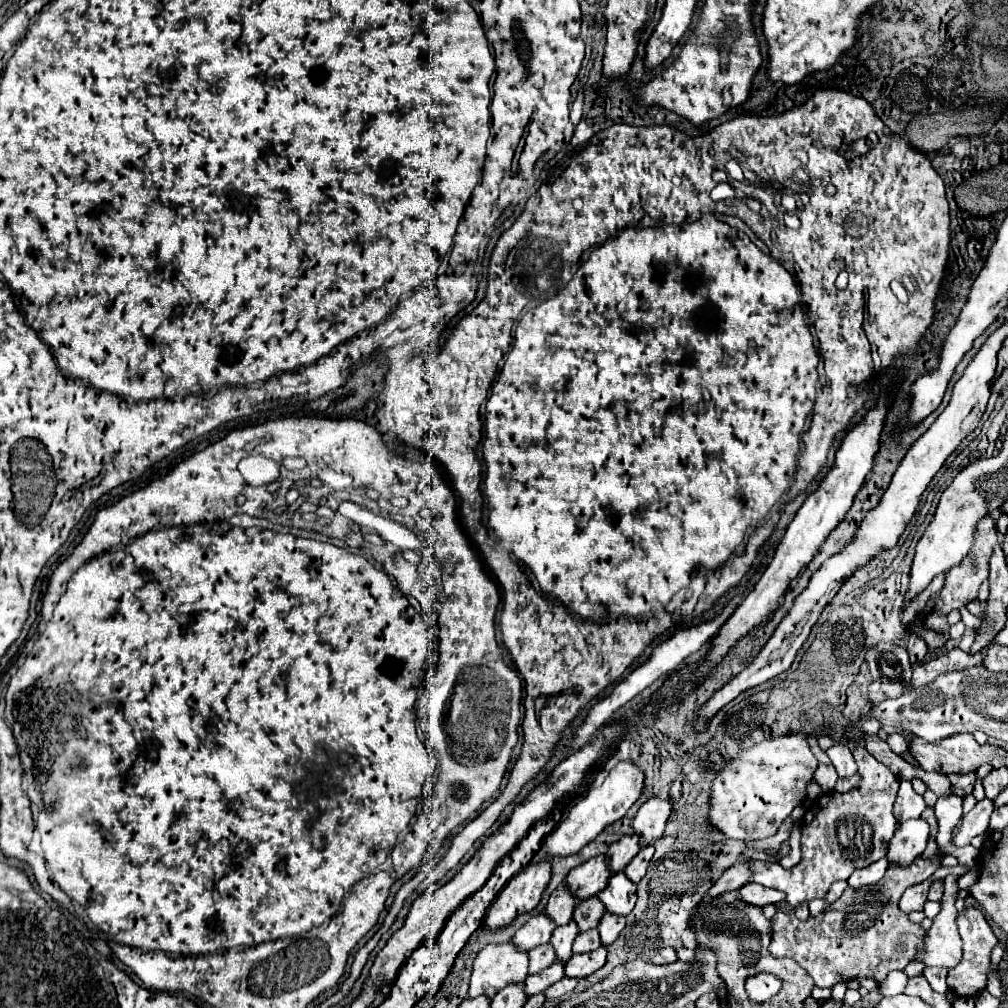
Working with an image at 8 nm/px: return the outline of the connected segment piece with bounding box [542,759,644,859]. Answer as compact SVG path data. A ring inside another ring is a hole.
M630 759L620 761L614 769L610 769L610 773L606 775L600 787L590 787L584 797L580 797L576 803L568 807L564 819L554 827L554 831L542 843L542 851L546 853L546 857L552 859L552 857L566 857L566 855L578 853L598 833L602 833L604 827L612 825L614 821L626 815L626 811L638 801L642 787L644 787L642 769L638 769L638 765L634 765L634 761Z

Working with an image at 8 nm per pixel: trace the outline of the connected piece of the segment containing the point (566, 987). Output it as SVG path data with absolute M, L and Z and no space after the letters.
M564 977L562 981L558 981L558 983L550 985L550 989L546 989L546 991L544 991L544 995L546 995L548 999L562 999L562 997L566 997L566 995L570 995L570 993L574 991L576 983L578 983L576 979Z

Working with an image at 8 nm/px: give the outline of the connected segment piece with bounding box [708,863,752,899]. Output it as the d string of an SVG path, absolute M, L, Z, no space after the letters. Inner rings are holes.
M736 863L732 865L730 869L726 869L720 879L710 887L708 891L708 899L714 899L714 897L720 897L722 893L728 893L728 891L738 891L742 885L746 885L750 881L750 869L744 865L744 863Z

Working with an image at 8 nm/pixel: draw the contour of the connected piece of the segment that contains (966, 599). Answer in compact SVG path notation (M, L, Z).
M986 515L984 521L978 523L978 537L974 537L974 545L972 545L970 553L966 555L966 561L962 561L962 565L956 565L954 569L950 569L950 573L946 573L946 583L944 583L942 591L936 593L936 595L928 601L928 607L922 609L920 615L918 615L912 623L906 625L904 633L906 633L906 635L908 635L908 633L914 633L914 635L922 637L922 639L926 641L930 653L942 649L942 647L948 643L948 639L950 639L950 635L948 635L950 625L948 625L948 621L946 621L946 615L948 615L950 611L954 611L954 609L958 609L958 607L962 607L962 605L966 605L966 603L970 603L970 601L976 599L982 581L988 579L988 561L990 561L990 557L992 557L992 553L994 553L994 545L996 545L996 543L998 543L996 521L994 521L990 515Z

